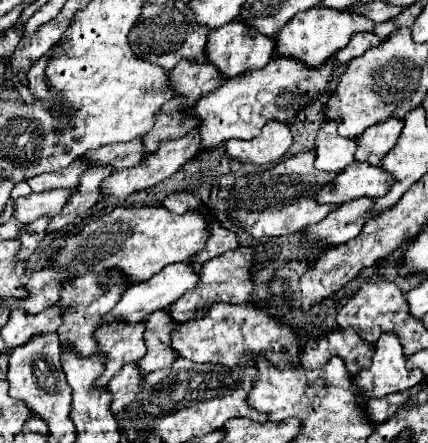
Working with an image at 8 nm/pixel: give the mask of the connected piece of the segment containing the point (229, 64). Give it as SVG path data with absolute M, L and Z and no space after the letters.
M234 20L230 24L224 24L222 28L210 30L206 50L208 50L208 60L218 66L218 70L224 74L224 78L234 78L246 70L264 68L264 64L270 58L274 58L276 38L274 36L258 36L258 32L254 32L254 28L246 28L242 22Z

